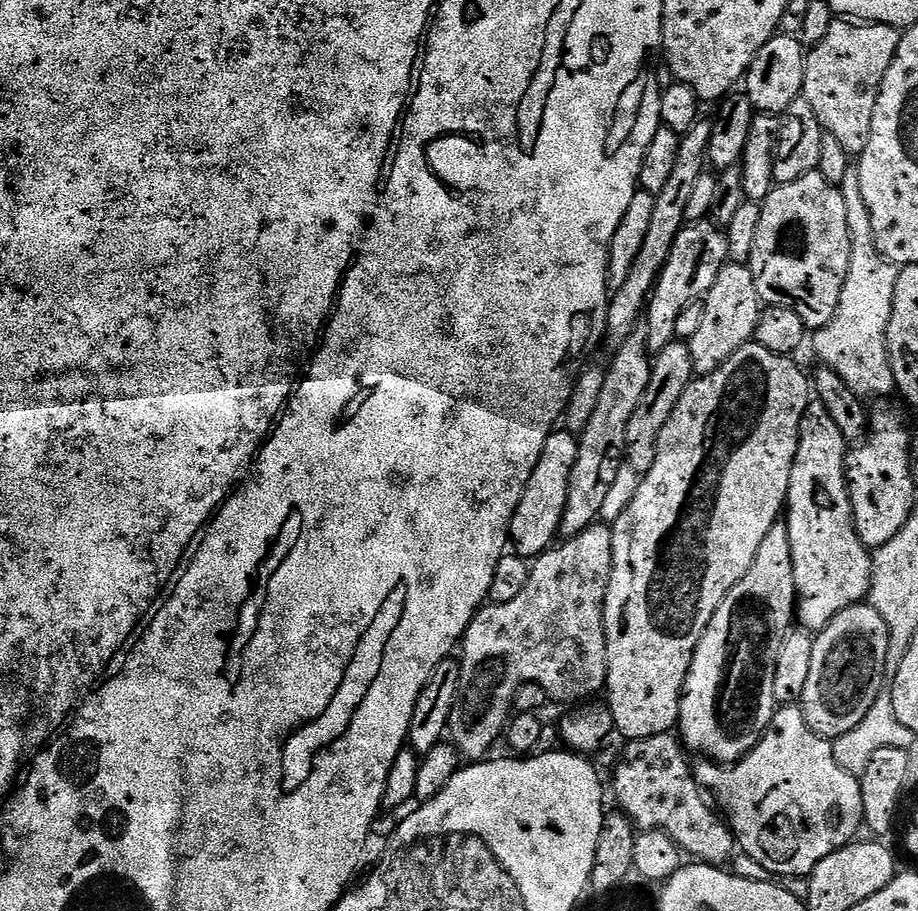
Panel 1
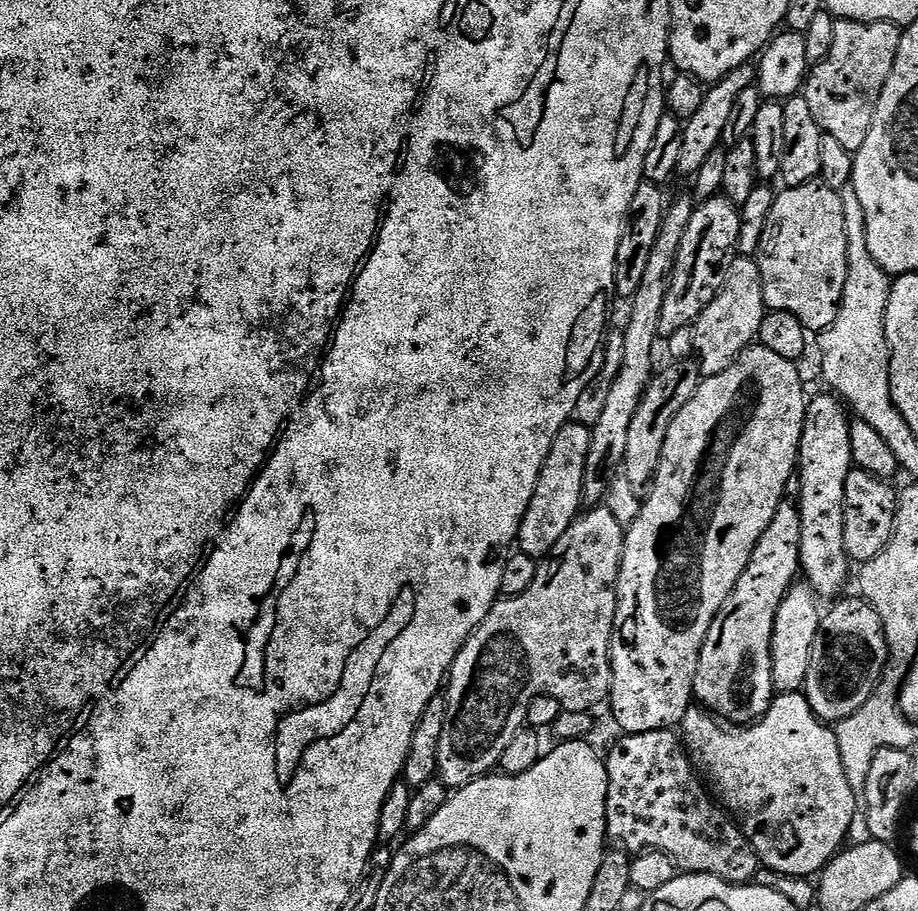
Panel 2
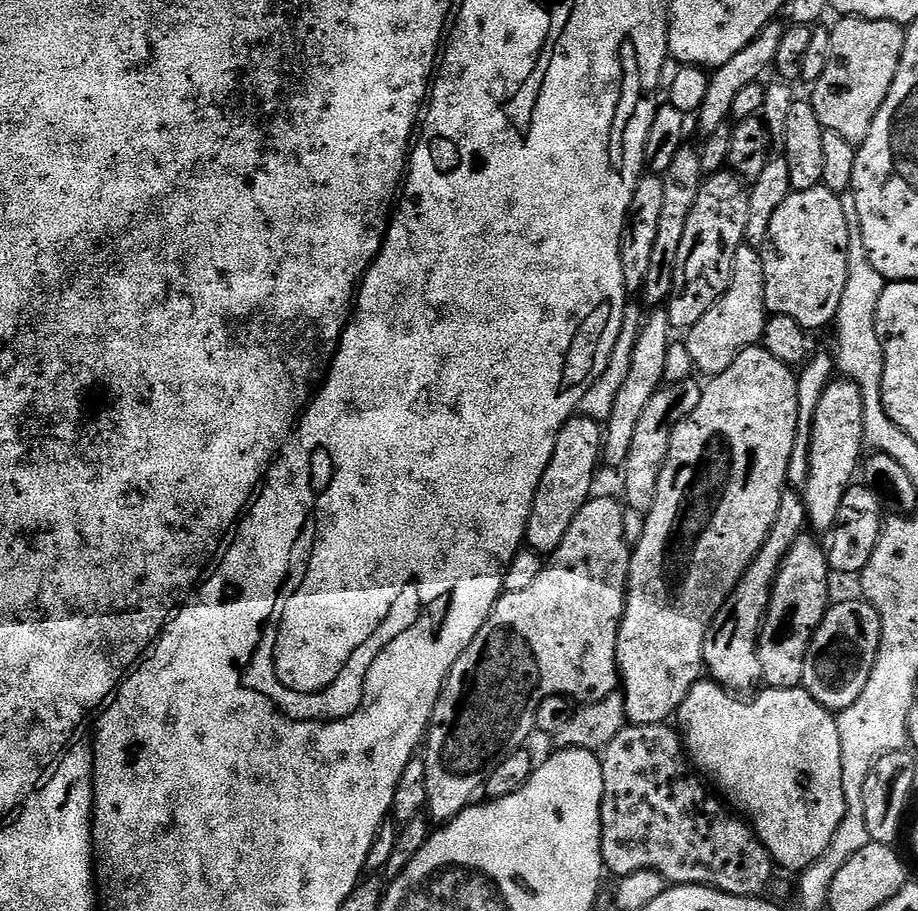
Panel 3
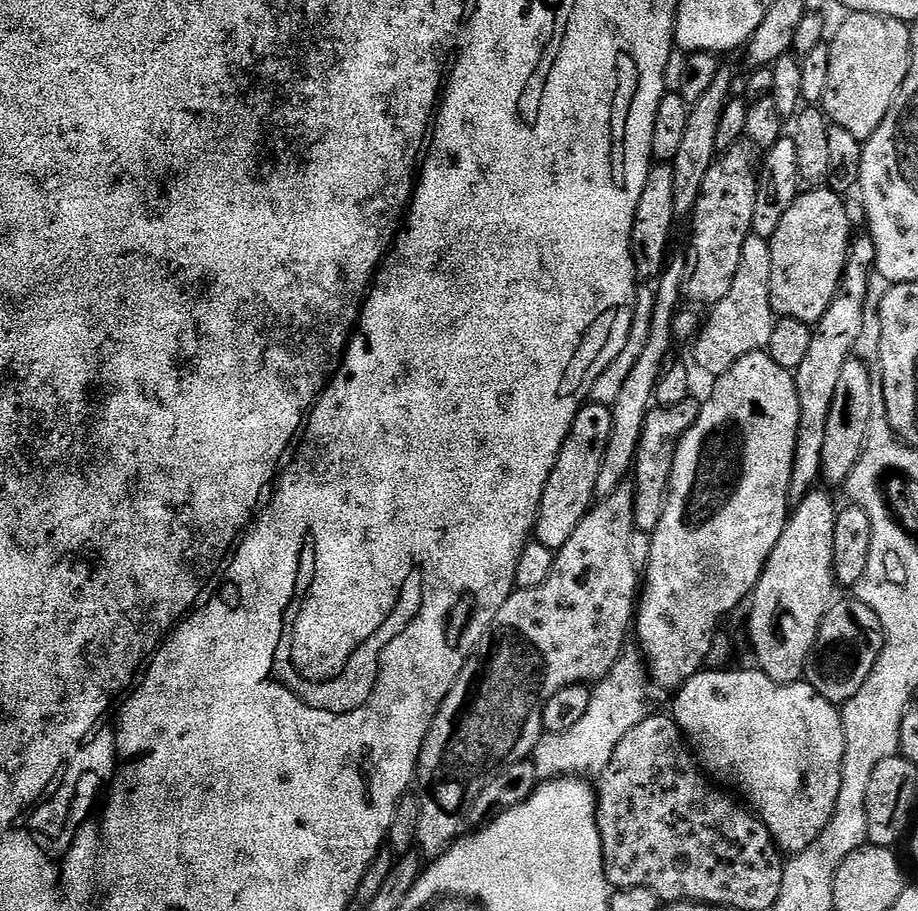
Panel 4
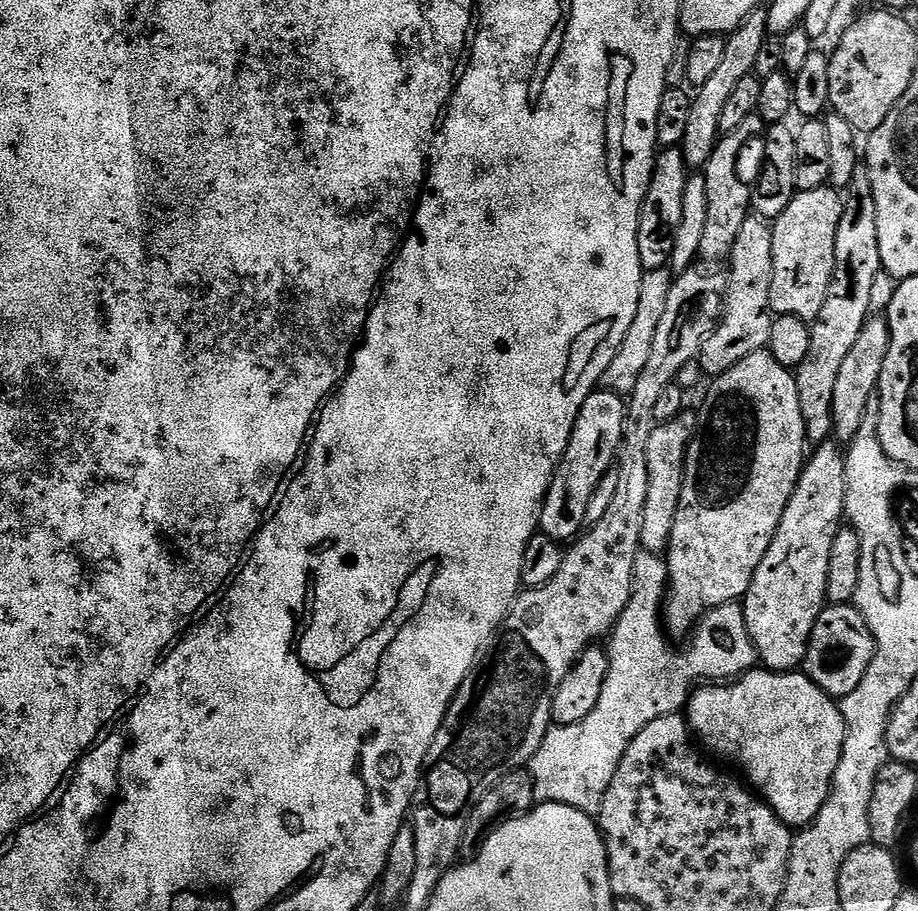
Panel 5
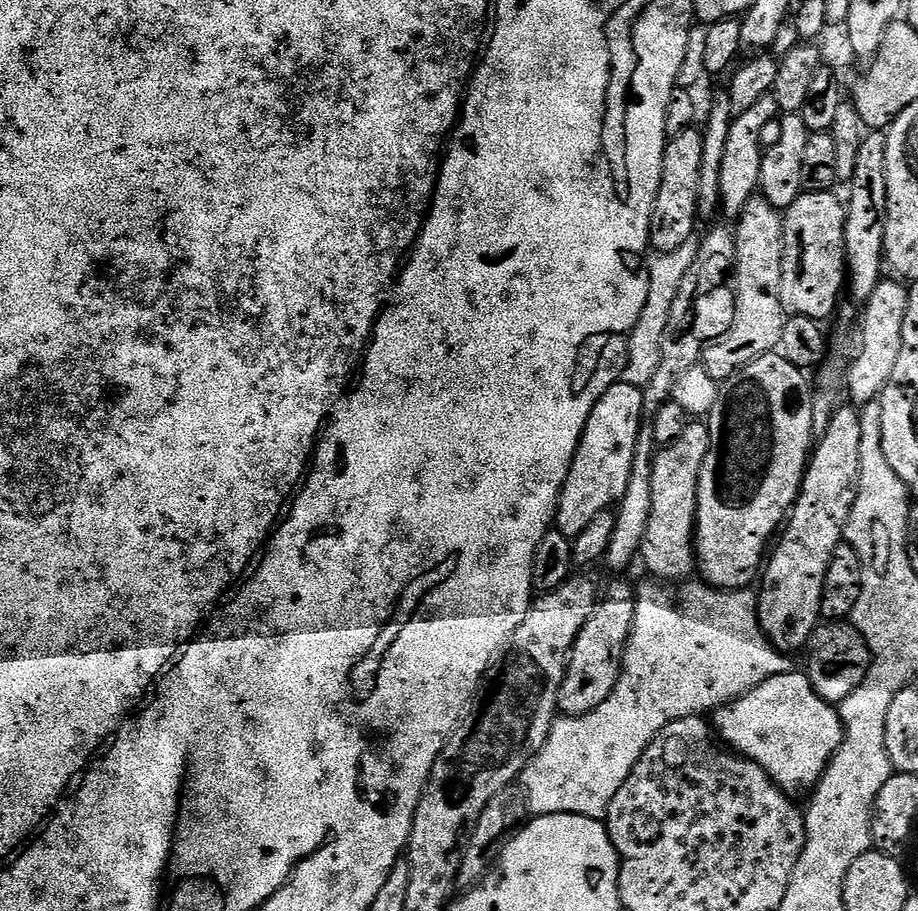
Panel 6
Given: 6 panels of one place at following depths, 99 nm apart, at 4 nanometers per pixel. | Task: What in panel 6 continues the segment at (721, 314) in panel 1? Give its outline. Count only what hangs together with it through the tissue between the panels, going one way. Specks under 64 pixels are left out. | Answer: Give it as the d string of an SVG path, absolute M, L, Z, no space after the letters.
M757 194L746 202L742 214L735 221L736 262L734 291L736 313L724 331L705 347L702 367L717 382L729 380L752 360L776 349L782 338L786 313L780 301L782 282L782 250L784 249L784 218L769 200Z

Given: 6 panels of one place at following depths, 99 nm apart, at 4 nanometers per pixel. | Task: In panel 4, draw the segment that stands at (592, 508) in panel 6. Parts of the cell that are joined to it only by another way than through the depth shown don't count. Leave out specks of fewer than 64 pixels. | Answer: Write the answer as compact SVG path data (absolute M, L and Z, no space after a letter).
M585 403L570 426L570 434L558 454L558 462L546 482L540 509L536 515L534 539L542 546L559 550L570 542L570 534L582 522L597 499L598 470L602 470L602 454L606 454L606 442L610 442L612 410L606 404Z

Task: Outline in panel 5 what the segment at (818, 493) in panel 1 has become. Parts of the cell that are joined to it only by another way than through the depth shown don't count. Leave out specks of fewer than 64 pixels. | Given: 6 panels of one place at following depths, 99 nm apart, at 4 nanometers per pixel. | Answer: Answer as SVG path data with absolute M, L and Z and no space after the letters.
M873 314L862 326L862 334L858 334L858 342L854 342L850 354L842 362L838 374L838 382L834 386L834 406L832 407L832 431L841 445L851 444L852 439L862 427L862 418L866 414L866 406L870 396L878 392L882 362L886 362L886 354L890 350L890 330L888 321L883 315Z

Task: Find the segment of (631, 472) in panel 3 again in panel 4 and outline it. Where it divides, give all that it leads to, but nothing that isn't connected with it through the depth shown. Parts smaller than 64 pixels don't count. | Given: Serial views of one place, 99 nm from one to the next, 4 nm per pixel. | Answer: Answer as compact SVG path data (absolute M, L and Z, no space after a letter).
M689 398L674 406L656 406L649 411L646 422L642 426L642 438L638 442L638 454L634 465L634 522L642 532L654 531L658 522L662 522L662 510L666 510L668 487L674 466L674 454L680 445L680 439L694 426L700 413L701 401Z

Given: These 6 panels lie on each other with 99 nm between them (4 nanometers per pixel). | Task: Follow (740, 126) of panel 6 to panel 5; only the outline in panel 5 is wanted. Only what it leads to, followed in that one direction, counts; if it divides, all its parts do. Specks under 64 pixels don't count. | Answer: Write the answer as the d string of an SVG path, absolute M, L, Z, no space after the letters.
M751 127L739 128L737 132L721 135L716 141L714 154L710 154L710 162L702 170L706 178L706 230L702 233L700 256L706 260L727 261L734 250L734 242L738 238L738 230L742 230L742 222L746 222L752 207L752 188L740 177L740 151L744 143L751 138Z

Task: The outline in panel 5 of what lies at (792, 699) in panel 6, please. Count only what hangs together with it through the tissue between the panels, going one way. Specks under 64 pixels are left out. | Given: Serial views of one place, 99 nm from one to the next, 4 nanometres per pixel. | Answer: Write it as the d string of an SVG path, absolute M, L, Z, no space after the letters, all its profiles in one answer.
M753 670L731 682L697 687L688 699L686 719L693 737L709 753L712 751L713 757L721 756L744 771L743 779L759 793L765 804L769 804L774 814L778 814L783 824L793 830L803 830L815 822L826 798L834 791L832 783L848 728L844 725L839 703L827 696L803 671Z

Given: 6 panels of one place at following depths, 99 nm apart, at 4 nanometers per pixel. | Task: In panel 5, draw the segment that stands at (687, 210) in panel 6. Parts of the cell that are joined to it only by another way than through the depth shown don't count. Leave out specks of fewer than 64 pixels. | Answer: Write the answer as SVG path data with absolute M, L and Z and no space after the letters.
M677 146L657 151L650 186L638 218L638 258L645 272L668 268L672 263L674 238L678 238L678 226L682 223L682 198L686 194L689 175L690 169L681 148Z

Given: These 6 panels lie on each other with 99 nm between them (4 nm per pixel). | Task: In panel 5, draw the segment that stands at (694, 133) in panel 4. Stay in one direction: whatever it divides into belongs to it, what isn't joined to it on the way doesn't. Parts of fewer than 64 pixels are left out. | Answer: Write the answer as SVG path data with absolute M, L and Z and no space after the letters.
M763 7L756 8L734 31L727 33L726 50L720 68L717 68L715 74L706 81L706 86L695 89L690 106L690 123L686 126L683 142L678 145L684 152L684 160L689 169L703 170L706 162L710 162L710 154L714 154L716 141L722 135L722 109L726 107L730 93L738 86L738 82L755 73L758 54L769 39L768 14Z

